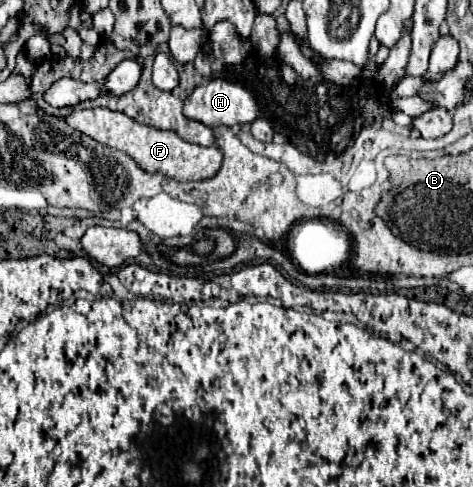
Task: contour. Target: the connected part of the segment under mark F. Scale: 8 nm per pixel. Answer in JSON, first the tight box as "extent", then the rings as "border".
{"extent":[64,108,222,180],"border":[[[90,108],[90,110],[74,110],[64,118],[66,124],[72,128],[84,132],[86,136],[94,138],[96,142],[102,142],[110,148],[116,148],[124,154],[128,154],[144,172],[162,172],[164,176],[170,176],[174,180],[204,180],[212,178],[220,164],[222,164],[222,152],[216,146],[198,146],[182,140],[178,134],[170,130],[152,128],[146,124],[138,124],[136,120],[128,118],[122,112],[114,112],[108,108]]]}

